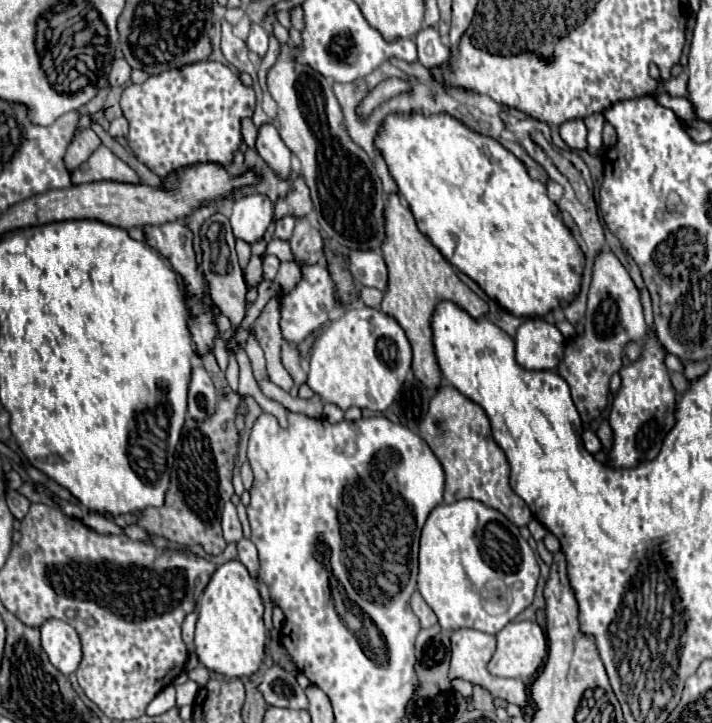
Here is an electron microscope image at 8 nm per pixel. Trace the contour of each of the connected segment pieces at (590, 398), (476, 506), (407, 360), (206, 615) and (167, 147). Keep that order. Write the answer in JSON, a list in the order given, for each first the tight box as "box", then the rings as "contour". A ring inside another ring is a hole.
[{"box":[557,251,647,423],"contour":[[[601,251],[599,257],[595,259],[593,281],[589,289],[587,313],[583,323],[585,323],[583,335],[567,343],[567,351],[563,363],[559,363],[557,367],[557,373],[567,381],[581,419],[589,423],[597,419],[601,411],[607,407],[611,375],[623,367],[621,363],[623,347],[629,341],[643,341],[643,337],[647,335],[639,291],[633,285],[627,269],[611,251]]]},{"box":[417,499,539,633],"contour":[[[475,499],[441,503],[429,513],[421,531],[417,589],[445,631],[475,627],[499,633],[531,605],[537,579],[539,565],[529,543],[503,513]]]},{"box":[307,305,411,411],"contour":[[[359,305],[347,309],[341,319],[327,325],[327,329],[313,343],[307,385],[317,395],[321,395],[325,403],[335,403],[343,411],[347,411],[349,407],[361,407],[361,409],[367,407],[371,411],[385,411],[395,401],[395,395],[399,393],[409,369],[411,369],[411,345],[399,323],[391,319],[391,315],[379,309]]]},{"box":[195,559,263,677],"contour":[[[237,559],[219,565],[201,595],[199,619],[195,629],[195,651],[199,661],[207,669],[223,677],[249,677],[263,663],[263,603],[255,579],[249,575],[247,567],[243,567],[243,563],[239,563]]]},{"box":[121,61,255,177],"contour":[[[199,61],[191,67],[165,71],[151,75],[141,85],[129,85],[121,95],[121,109],[129,121],[129,147],[135,157],[145,163],[153,173],[165,177],[167,173],[195,163],[219,163],[229,165],[233,153],[239,149],[241,119],[251,117],[255,109],[255,91],[239,81],[239,75],[217,61]]]}]

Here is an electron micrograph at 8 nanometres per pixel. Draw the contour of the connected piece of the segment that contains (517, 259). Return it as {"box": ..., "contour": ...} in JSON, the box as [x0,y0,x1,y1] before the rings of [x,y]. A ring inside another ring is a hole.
{"box":[375,113,583,317],"contour":[[[403,113],[385,119],[375,147],[385,157],[399,195],[411,205],[419,231],[431,239],[451,265],[469,275],[503,309],[517,317],[543,317],[563,301],[567,307],[579,295],[583,277],[579,243],[563,227],[561,211],[547,197],[545,183],[531,179],[527,167],[499,141],[471,131],[447,113]]]}

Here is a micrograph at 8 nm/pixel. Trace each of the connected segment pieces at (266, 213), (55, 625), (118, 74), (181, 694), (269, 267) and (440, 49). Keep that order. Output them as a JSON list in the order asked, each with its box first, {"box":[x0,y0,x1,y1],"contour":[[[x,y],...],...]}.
[{"box":[229,193,273,243],"contour":[[[261,193],[237,199],[233,203],[233,211],[229,217],[233,235],[247,243],[255,243],[257,239],[261,239],[271,219],[273,219],[273,203],[269,201],[267,195]]]},{"box":[41,619,81,675],"contour":[[[47,619],[41,625],[41,645],[49,655],[49,661],[65,675],[77,671],[81,661],[81,641],[77,631],[61,621],[61,619]]]},{"box":[109,59,131,85],"contour":[[[115,59],[111,65],[111,73],[109,73],[109,83],[111,85],[123,85],[129,83],[131,77],[131,67],[125,59]]]},{"box":[177,681,199,707],"contour":[[[187,681],[177,687],[177,707],[181,705],[193,705],[195,695],[199,691],[199,685],[195,681]]]},{"box":[263,257,279,281],"contour":[[[263,257],[263,279],[271,281],[277,275],[279,259],[277,257]]]},{"box":[417,27,451,67],"contour":[[[423,27],[417,37],[417,59],[425,67],[435,67],[435,65],[447,65],[451,53],[449,47],[445,47],[439,41],[439,33],[435,27]]]}]

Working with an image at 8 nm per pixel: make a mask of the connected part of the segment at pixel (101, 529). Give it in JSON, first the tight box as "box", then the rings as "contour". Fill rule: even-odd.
{"box":[83,512,123,535],"contour":[[[86,512],[85,516],[83,518],[83,522],[93,529],[94,531],[104,534],[104,535],[121,535],[123,533],[123,529],[119,526],[117,526],[115,523],[107,520],[105,517],[99,514]]]}

